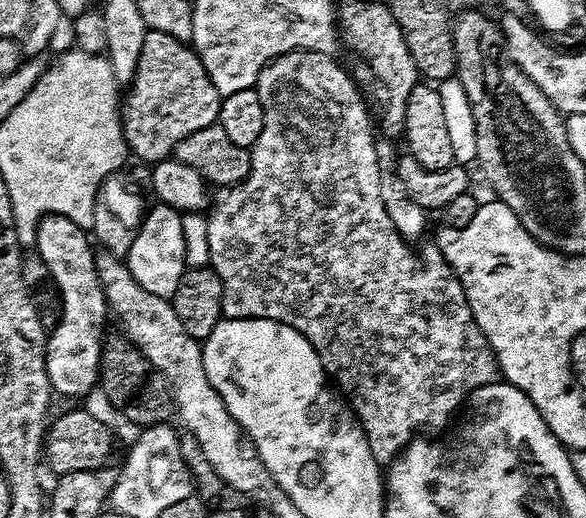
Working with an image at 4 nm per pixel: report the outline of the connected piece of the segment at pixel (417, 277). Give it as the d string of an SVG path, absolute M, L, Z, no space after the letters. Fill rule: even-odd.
M289 51L279 59L270 60L258 74L256 90L260 105L264 105L264 129L260 129L260 137L256 137L254 146L249 148L249 173L239 183L232 187L223 187L217 192L218 196L213 196L206 219L209 266L214 268L222 282L222 313L225 318L271 319L296 329L311 343L333 386L348 400L350 410L364 429L368 445L372 449L372 457L379 465L389 465L402 454L415 436L425 432L422 431L425 427L444 426L449 421L450 414L461 403L463 406L469 400L470 394L495 382L500 372L498 362L494 360L494 351L488 345L480 325L476 325L464 289L456 273L442 256L441 249L436 245L424 248L421 263L410 248L413 246L392 225L388 209L384 209L384 197L380 197L382 170L378 164L376 136L374 127L370 124L370 111L366 108L357 85L336 60L334 55L325 55L319 51Z

